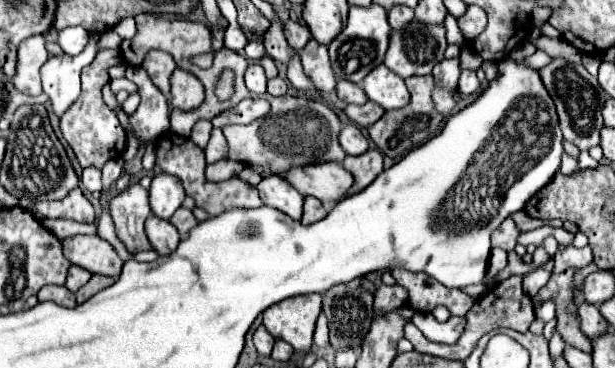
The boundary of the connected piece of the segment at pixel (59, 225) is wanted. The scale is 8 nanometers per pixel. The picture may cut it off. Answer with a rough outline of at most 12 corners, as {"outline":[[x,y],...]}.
{"outline":[[43,219],[45,229],[59,239],[93,235],[95,225],[65,219]]}

